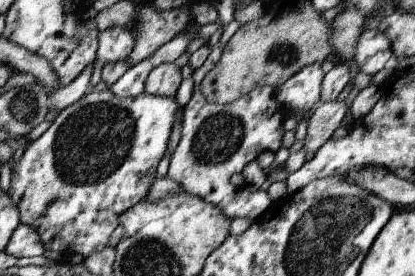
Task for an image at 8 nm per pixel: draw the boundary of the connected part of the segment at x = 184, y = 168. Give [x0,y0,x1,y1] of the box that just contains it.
[166,45,284,220]

